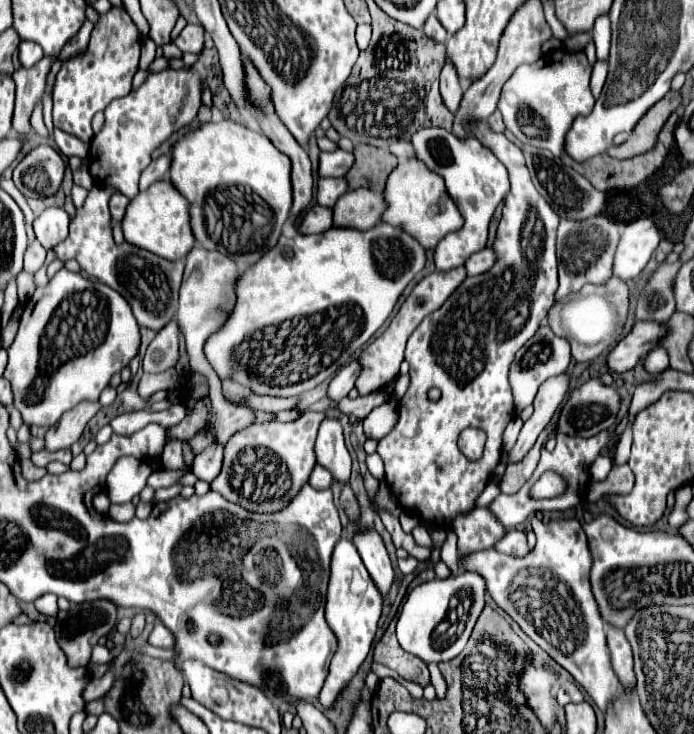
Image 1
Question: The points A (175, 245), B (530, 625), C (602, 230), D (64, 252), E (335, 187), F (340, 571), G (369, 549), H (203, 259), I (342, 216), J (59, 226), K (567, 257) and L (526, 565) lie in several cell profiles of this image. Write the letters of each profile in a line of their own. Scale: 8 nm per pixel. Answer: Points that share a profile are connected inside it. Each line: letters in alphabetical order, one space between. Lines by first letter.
A
B L
C K
D
E
F
G
H
I
J

